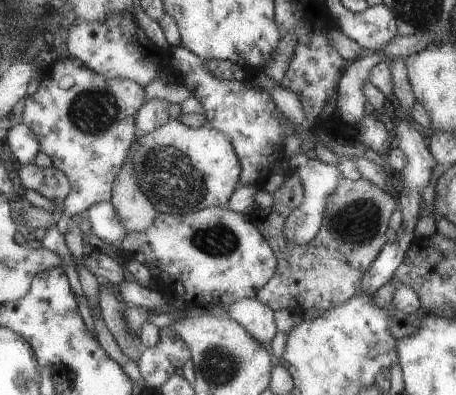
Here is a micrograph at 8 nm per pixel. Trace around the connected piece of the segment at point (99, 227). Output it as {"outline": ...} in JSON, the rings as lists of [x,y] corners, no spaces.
{"outline":[[[109,200],[94,203],[86,211],[92,234],[113,245],[123,239],[125,228]]]}

